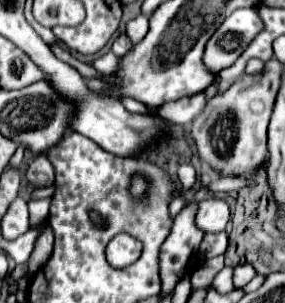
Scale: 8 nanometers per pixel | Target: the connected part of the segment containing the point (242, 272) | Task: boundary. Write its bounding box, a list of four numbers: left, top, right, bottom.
[234,265,256,287]

